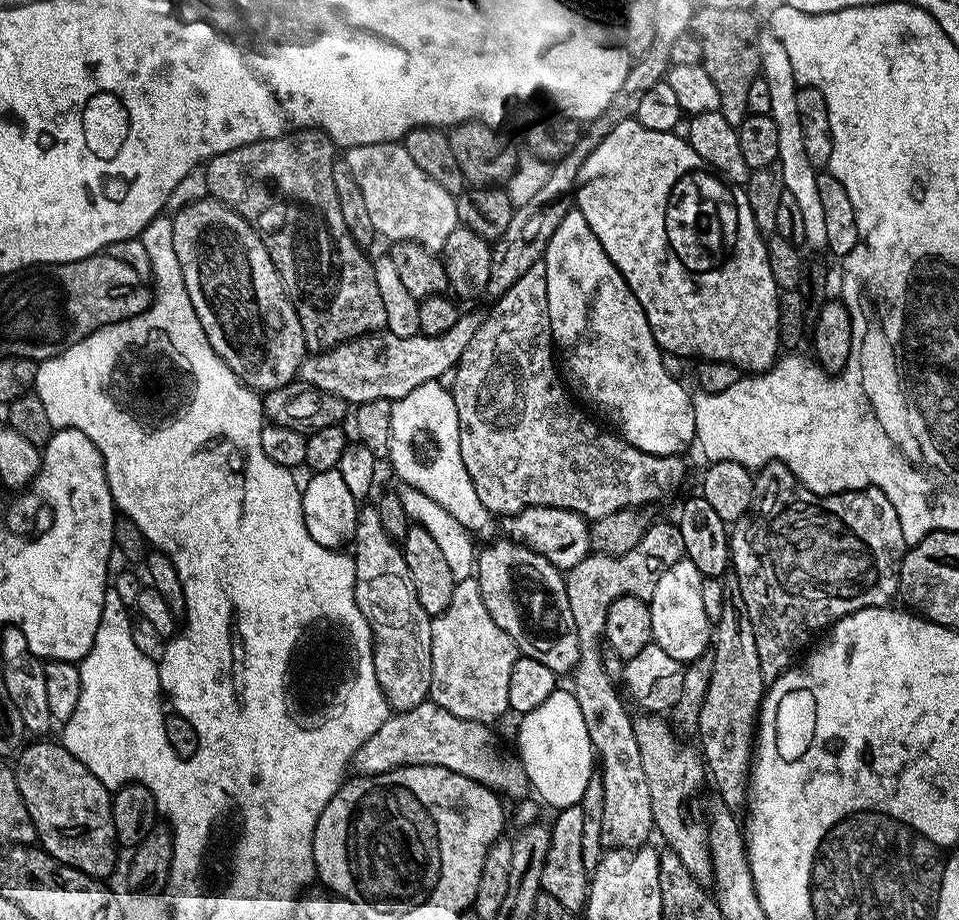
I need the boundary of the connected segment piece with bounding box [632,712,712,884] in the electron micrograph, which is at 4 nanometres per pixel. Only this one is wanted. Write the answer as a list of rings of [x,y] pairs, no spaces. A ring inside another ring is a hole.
[[[639,713],[632,719],[634,736],[642,759],[642,770],[649,783],[653,827],[666,840],[665,844],[678,854],[691,876],[701,884],[712,879],[712,859],[709,856],[708,830],[696,822],[684,822],[686,804],[701,790],[708,778],[703,757],[693,751],[680,751],[678,738],[672,726],[657,713]]]

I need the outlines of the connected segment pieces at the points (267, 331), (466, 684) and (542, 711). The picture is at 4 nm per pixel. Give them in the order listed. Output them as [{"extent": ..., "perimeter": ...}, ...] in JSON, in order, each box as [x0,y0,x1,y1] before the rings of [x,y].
[{"extent":[170,198,306,394],"perimeter":[[[211,198],[188,204],[172,217],[170,252],[178,254],[186,294],[218,358],[230,366],[232,373],[245,386],[261,394],[292,384],[297,379],[300,364],[306,359],[306,337],[282,278],[255,228],[247,224],[233,208]]]},{"extent":[428,580,517,725],"perimeter":[[[457,580],[454,598],[442,614],[432,617],[432,681],[428,691],[431,703],[450,710],[458,718],[491,725],[492,720],[509,711],[510,674],[517,658],[516,644],[490,618],[478,582]]]},{"extent":[516,690,597,810],"perimeter":[[[557,690],[550,694],[550,698],[546,698],[546,702],[542,702],[542,706],[523,713],[519,720],[520,729],[516,732],[516,746],[520,750],[518,759],[524,767],[531,791],[537,792],[552,810],[577,807],[582,794],[586,794],[586,786],[590,786],[590,778],[594,775],[594,765],[597,763],[596,753],[592,751],[590,742],[590,730],[586,730],[578,698],[570,690]]]}]

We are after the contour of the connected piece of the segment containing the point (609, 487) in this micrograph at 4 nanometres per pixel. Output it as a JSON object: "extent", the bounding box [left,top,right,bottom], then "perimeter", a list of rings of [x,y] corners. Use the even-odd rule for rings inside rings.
{"extent":[450,261,684,522],"perimeter":[[[544,261],[534,262],[534,266],[530,266],[530,270],[526,270],[526,274],[522,274],[522,278],[518,278],[518,282],[514,282],[514,286],[510,286],[508,293],[499,297],[493,304],[496,305],[493,306],[492,313],[485,320],[483,318],[477,333],[470,341],[470,346],[466,347],[466,352],[457,362],[454,375],[451,377],[451,379],[453,378],[452,384],[450,383],[450,391],[454,404],[457,406],[458,422],[460,423],[462,461],[465,462],[466,471],[470,474],[470,481],[474,484],[474,490],[477,492],[478,498],[481,499],[482,506],[489,514],[496,515],[497,512],[497,517],[503,518],[513,516],[514,513],[527,508],[561,508],[577,512],[578,515],[591,522],[598,518],[606,518],[608,514],[614,514],[623,508],[644,508],[649,506],[648,504],[656,504],[659,500],[674,495],[684,480],[684,464],[680,456],[646,454],[642,450],[630,446],[615,431],[603,432],[591,420],[593,417],[587,411],[584,411],[585,413],[579,412],[572,405],[573,397],[570,395],[569,389],[562,383],[562,376],[558,371],[558,360],[554,355],[550,314],[546,306],[546,266]]]}

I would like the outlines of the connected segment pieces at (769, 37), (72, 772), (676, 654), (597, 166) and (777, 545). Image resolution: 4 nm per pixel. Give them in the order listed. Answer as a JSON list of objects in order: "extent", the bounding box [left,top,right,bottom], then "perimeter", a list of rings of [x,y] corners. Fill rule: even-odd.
[{"extent":[760,30,826,248],"perimeter":[[[771,30],[760,33],[760,76],[770,86],[770,110],[768,115],[774,118],[778,126],[778,167],[782,174],[784,190],[794,194],[802,213],[806,234],[804,244],[807,247],[821,248],[826,245],[826,221],[822,202],[818,195],[818,169],[806,155],[806,141],[802,135],[802,121],[798,118],[798,85],[794,66],[790,66],[790,58],[786,55],[786,46],[778,42]]]},{"extent":[14,738,118,878],"perimeter":[[[36,738],[21,747],[14,760],[18,794],[22,794],[22,802],[26,802],[26,810],[34,822],[36,840],[58,862],[66,866],[74,866],[88,876],[108,878],[116,868],[116,852],[118,845],[114,834],[114,818],[112,817],[112,798],[110,789],[102,786],[70,750],[66,750],[63,743],[52,741],[52,738]]]},{"extent":[648,558,714,666],"perimeter":[[[687,558],[679,560],[674,562],[674,566],[670,566],[670,570],[666,570],[666,574],[662,574],[658,586],[654,588],[652,599],[648,601],[652,643],[666,650],[670,658],[685,666],[709,651],[714,631],[713,621],[702,602],[704,580],[704,575],[700,573],[698,566],[694,566],[694,562]]]},{"extent":[574,119,782,374],"perimeter":[[[635,119],[619,123],[586,158],[580,171],[580,182],[576,189],[574,204],[582,214],[582,218],[590,222],[590,230],[594,230],[598,242],[602,242],[602,250],[606,250],[610,262],[614,262],[614,266],[630,286],[634,298],[638,298],[650,322],[650,330],[654,334],[656,345],[661,350],[665,353],[673,352],[676,356],[698,356],[701,361],[719,360],[722,363],[730,363],[748,374],[766,372],[776,363],[782,352],[778,330],[781,291],[774,282],[774,274],[770,274],[768,245],[754,222],[754,214],[750,214],[748,193],[741,185],[725,180],[720,173],[715,172],[694,151],[683,135],[676,132],[646,130],[646,126],[642,126]]]},{"extent":[730,461,906,682],"perimeter":[[[776,461],[759,469],[754,485],[752,521],[745,528],[736,526],[730,532],[730,568],[738,578],[742,602],[746,602],[754,642],[758,646],[758,666],[762,666],[765,681],[771,682],[793,667],[797,657],[813,643],[812,636],[819,637],[843,616],[863,608],[882,608],[897,599],[900,563],[904,560],[906,545],[898,510],[894,510],[890,498],[877,488],[819,496],[785,464]]]}]

